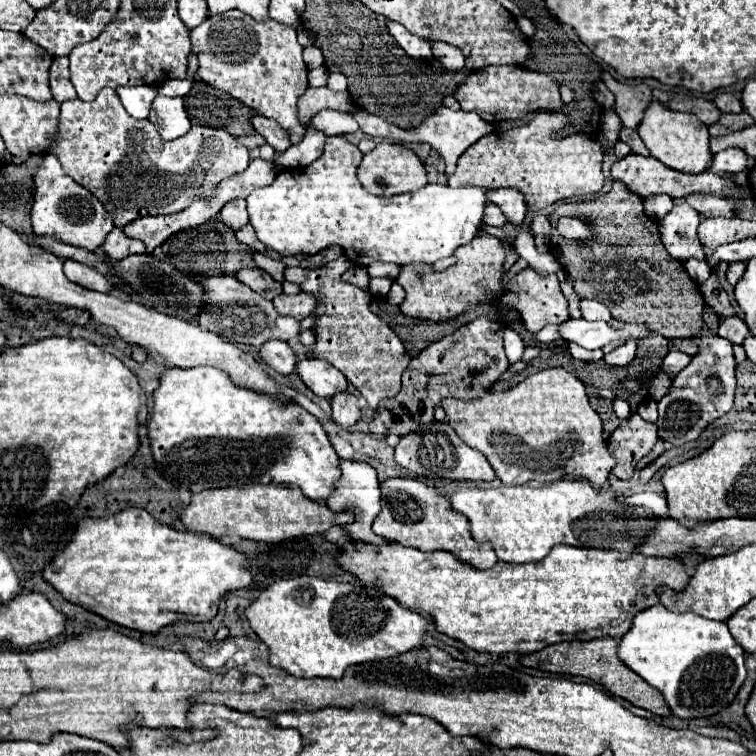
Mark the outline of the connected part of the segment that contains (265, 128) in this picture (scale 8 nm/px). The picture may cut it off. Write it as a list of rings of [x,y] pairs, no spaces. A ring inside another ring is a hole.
[[[256,115],[256,117],[252,119],[252,125],[254,125],[254,129],[266,139],[266,143],[274,147],[274,151],[282,153],[282,151],[286,151],[286,149],[292,145],[288,133],[286,133],[274,119]]]

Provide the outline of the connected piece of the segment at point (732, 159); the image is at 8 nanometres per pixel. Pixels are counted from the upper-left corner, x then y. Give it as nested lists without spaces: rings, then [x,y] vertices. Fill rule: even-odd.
[[[728,147],[728,149],[724,149],[724,151],[720,151],[712,157],[710,169],[714,173],[744,171],[746,169],[746,159],[748,159],[748,155],[744,151],[740,151],[740,147]]]

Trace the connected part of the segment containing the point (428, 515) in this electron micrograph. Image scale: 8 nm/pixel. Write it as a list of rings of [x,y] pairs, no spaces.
[[[388,479],[382,485],[382,511],[374,519],[374,533],[380,537],[386,537],[390,541],[396,541],[400,545],[408,545],[420,551],[452,551],[458,559],[478,567],[488,569],[498,559],[494,553],[492,543],[476,543],[468,531],[468,519],[456,511],[450,509],[448,497],[442,491],[430,489],[418,479]]]

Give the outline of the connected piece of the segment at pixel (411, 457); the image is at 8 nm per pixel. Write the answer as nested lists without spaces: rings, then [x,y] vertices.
[[[434,421],[426,431],[416,431],[416,435],[400,437],[400,443],[396,445],[396,463],[412,471],[416,477],[444,477],[466,481],[492,481],[496,477],[486,457],[480,451],[470,449],[444,421]]]

